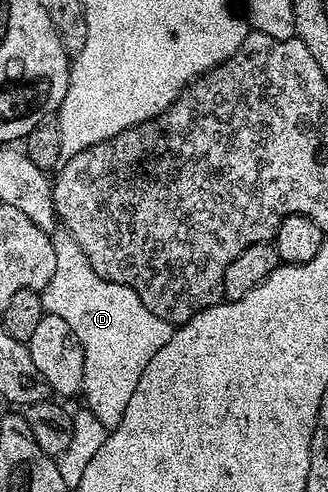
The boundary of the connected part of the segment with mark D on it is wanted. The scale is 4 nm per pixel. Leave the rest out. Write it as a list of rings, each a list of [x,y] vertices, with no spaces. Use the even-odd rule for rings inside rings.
[[[54,229],[51,241],[55,248],[55,272],[51,272],[51,280],[39,291],[41,303],[46,314],[59,316],[67,323],[83,348],[84,405],[99,424],[115,427],[123,420],[123,412],[127,412],[127,403],[135,393],[139,376],[143,376],[143,368],[171,340],[174,323],[159,320],[131,288],[99,276],[69,230]]]

